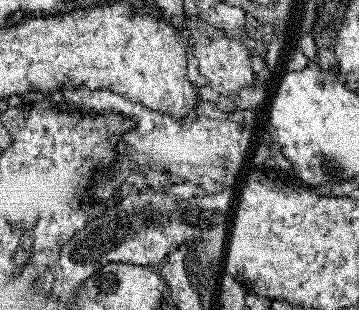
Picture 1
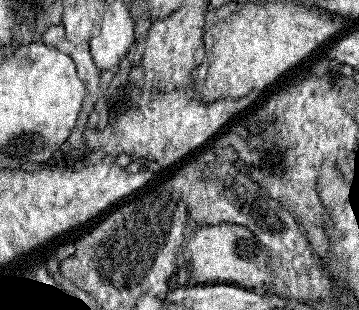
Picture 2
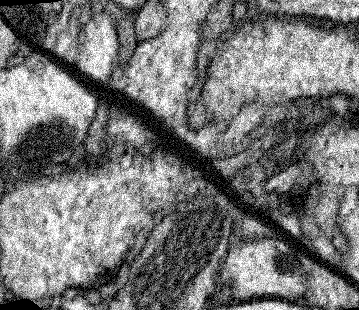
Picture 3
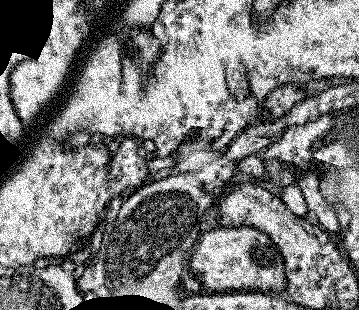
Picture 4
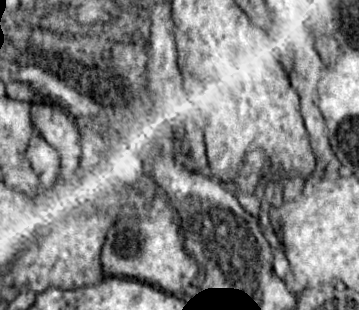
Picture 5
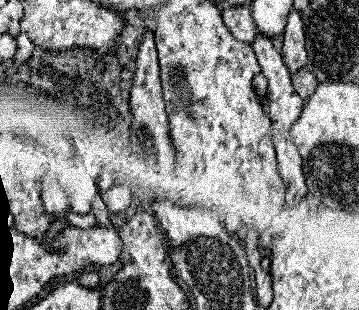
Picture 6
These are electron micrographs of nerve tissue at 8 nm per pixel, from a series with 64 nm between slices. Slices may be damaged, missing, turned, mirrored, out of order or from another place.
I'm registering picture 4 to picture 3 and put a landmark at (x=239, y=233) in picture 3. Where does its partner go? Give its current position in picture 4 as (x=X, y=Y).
(x=213, y=221)

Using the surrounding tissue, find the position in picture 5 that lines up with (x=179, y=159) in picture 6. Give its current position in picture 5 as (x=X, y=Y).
(x=208, y=132)

